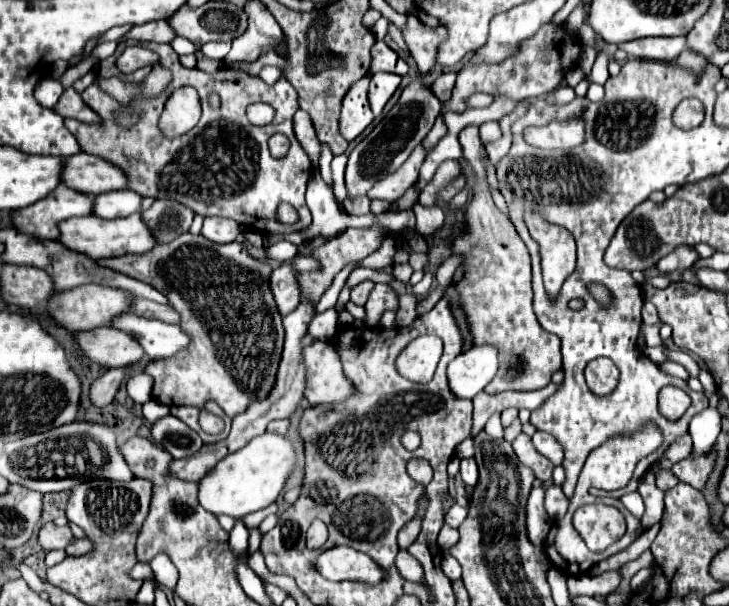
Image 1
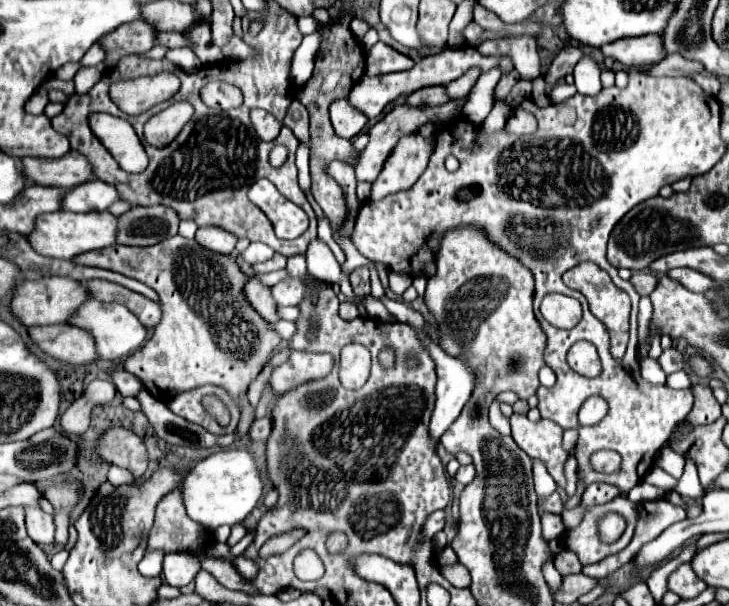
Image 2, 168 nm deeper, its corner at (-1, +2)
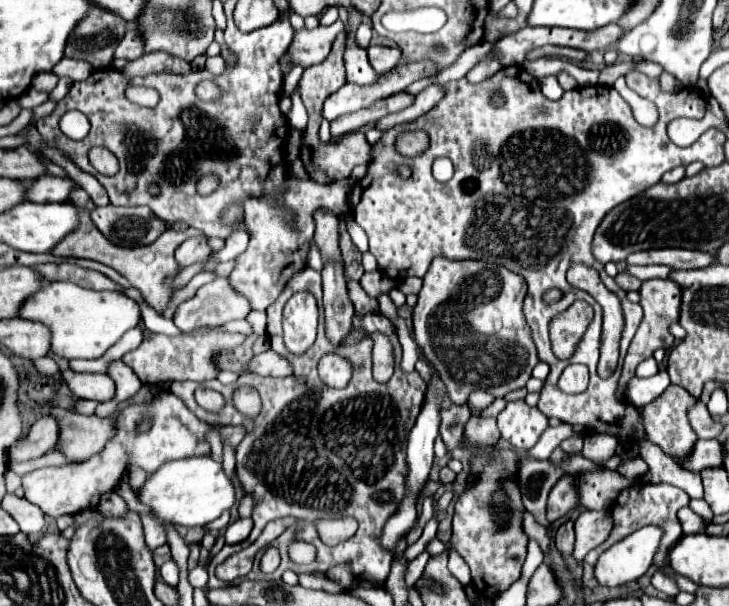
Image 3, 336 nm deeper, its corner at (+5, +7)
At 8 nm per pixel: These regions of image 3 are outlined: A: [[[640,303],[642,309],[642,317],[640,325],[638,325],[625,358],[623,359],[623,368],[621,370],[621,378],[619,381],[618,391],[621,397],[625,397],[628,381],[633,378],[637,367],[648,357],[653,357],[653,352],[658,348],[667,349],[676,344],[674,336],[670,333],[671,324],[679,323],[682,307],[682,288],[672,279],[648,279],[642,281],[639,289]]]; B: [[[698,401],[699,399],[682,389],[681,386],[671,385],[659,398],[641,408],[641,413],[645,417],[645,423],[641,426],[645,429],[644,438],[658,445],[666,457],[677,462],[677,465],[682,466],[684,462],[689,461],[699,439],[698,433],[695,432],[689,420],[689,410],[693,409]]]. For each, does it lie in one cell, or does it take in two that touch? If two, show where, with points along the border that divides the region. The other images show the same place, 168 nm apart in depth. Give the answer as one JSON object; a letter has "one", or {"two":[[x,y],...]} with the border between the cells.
{"A":"one","B":"one"}

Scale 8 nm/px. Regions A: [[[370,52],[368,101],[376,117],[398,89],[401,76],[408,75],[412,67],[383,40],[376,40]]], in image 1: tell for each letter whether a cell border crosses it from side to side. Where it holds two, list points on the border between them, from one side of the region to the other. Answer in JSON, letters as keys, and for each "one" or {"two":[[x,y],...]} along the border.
{"A":{"two":[[370,74],[378,71],[387,71],[395,72],[400,76]]}}

